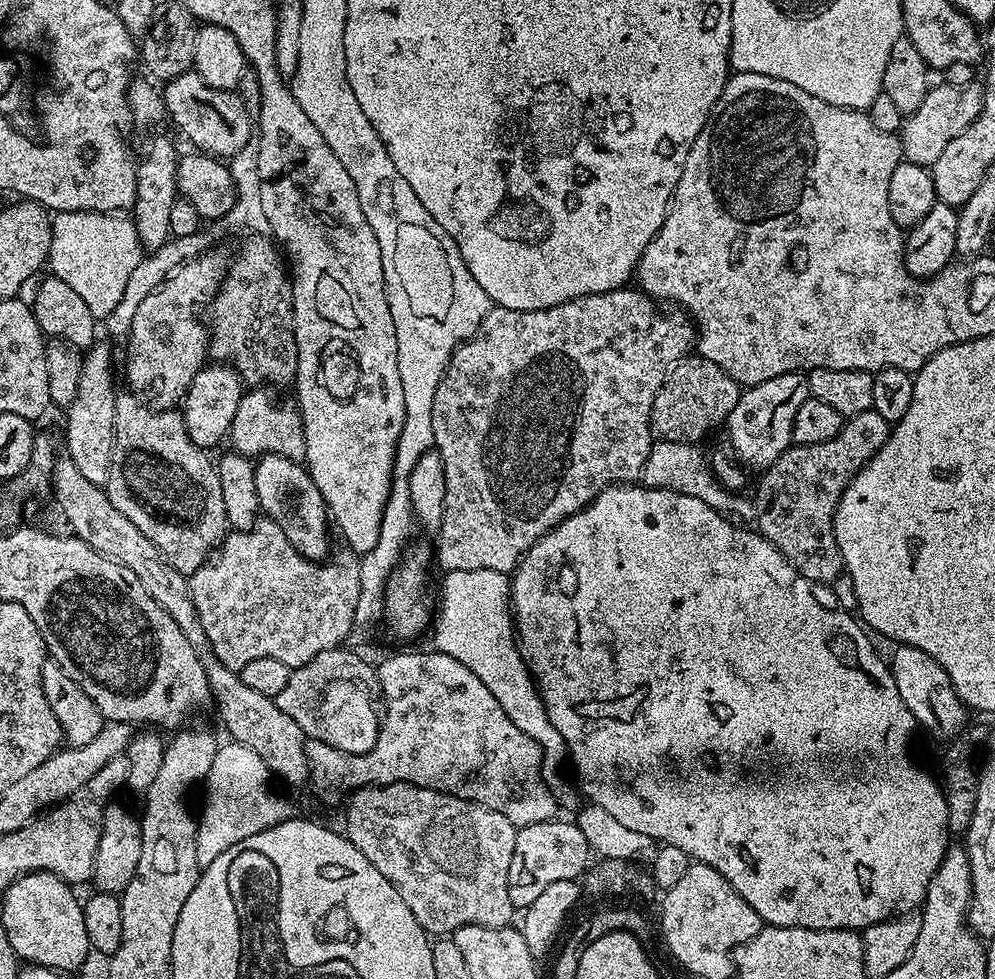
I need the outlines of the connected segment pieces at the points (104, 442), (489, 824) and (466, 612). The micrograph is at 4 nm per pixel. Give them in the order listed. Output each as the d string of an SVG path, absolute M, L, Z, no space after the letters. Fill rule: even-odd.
M97 342L83 353L82 378L78 381L78 394L66 410L68 416L68 448L66 455L78 466L78 471L90 482L107 485L112 461L112 439L116 417L116 380L112 377L112 352L103 342Z
M377 784L358 788L347 797L344 824L349 842L370 858L374 870L382 874L402 894L410 914L418 918L429 934L451 934L462 926L506 928L513 923L508 875L510 858L514 858L517 827L502 814L481 804L439 792L419 788L417 784Z
M454 570L453 572L447 573L447 575L445 575L443 578L445 579L444 597L442 597L440 600L440 612L438 608L438 619L434 624L434 632L436 628L436 644L434 644L435 651L446 654L450 658L458 658L458 662L462 662L462 666L466 666L466 670L470 670L470 674L474 674L475 677L477 677L479 681L481 681L483 685L486 686L486 690L490 690L490 694L494 694L494 698L498 698L498 706L502 706L502 710L506 710L506 715L510 717L510 722L514 722L514 726L518 726L518 730L522 730L522 734L527 734L529 738L534 738L534 742L538 742L538 746L540 747L540 751L542 753L540 773L542 774L542 778L546 782L546 786L552 791L557 805L559 805L559 807L563 809L563 811L565 808L566 811L572 812L568 814L579 813L582 807L582 796L578 791L577 781L574 779L574 765L572 762L572 757L568 750L568 743L566 742L566 738L564 738L558 730L558 726L554 726L550 722L550 718L548 717L546 710L544 709L542 698L540 697L539 692L537 692L536 690L536 681L532 673L529 672L528 665L525 664L524 659L520 657L520 649L517 645L514 635L514 617L510 611L509 577L505 575L505 573L495 572L494 570Z

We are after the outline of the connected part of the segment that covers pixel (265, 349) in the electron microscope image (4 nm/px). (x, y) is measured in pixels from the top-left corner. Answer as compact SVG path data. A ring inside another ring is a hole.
M253 235L240 248L236 257L231 257L224 274L224 281L216 291L212 303L206 308L208 350L211 359L227 362L235 368L241 381L248 386L291 385L296 378L298 346L296 328L292 325L292 281L286 260L271 239Z

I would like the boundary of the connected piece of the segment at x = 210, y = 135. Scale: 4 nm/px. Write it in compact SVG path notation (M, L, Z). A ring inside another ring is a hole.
M194 70L167 81L162 88L162 99L167 119L176 123L177 130L192 143L189 145L193 149L217 158L229 158L253 139L254 116L240 92L214 90Z

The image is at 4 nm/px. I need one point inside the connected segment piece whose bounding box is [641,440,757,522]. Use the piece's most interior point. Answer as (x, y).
(682, 468)

